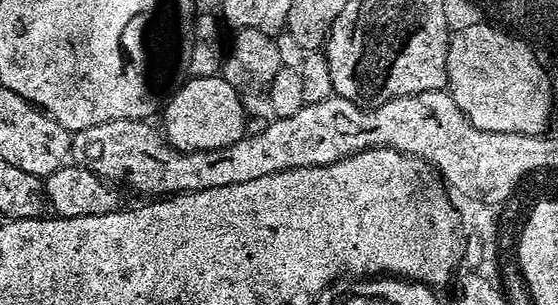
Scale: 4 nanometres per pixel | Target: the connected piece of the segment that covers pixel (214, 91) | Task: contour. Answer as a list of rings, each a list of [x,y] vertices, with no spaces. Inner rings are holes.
[[[220,74],[186,81],[163,104],[163,131],[169,145],[181,152],[206,152],[239,142],[247,132],[245,108],[241,105],[242,93],[237,92],[235,86],[231,86],[231,82],[227,82]]]

